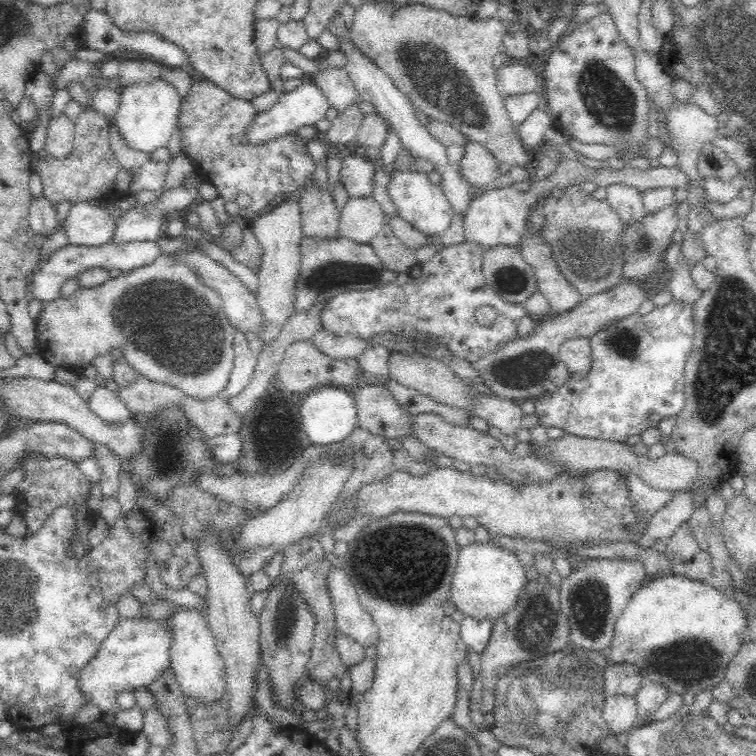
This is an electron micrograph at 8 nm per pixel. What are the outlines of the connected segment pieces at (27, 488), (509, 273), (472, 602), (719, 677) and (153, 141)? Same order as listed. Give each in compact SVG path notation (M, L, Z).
M24 448L12 463L16 470L21 472L14 496L20 514L26 522L25 536L36 535L56 510L66 507L71 516L71 529L68 542L64 544L67 550L65 556L74 559L86 556L86 553L92 549L88 541L88 532L94 525L95 513L86 505L91 482L80 471L79 461L72 460L71 457L50 455L48 452L43 452L43 449Z
M499 246L487 249L482 265L482 273L497 296L508 303L524 304L534 292L539 291L536 270L532 269L530 261L523 255L518 246Z
M470 542L459 546L457 566L448 584L448 592L444 596L444 606L448 612L460 611L464 616L493 620L500 612L512 608L516 600L516 592L524 586L530 572L517 560L514 552L502 549L498 544L488 542Z
M672 574L668 576L650 577L646 584L641 585L636 589L636 592L633 592L630 600L628 600L624 608L621 609L614 624L612 642L610 642L606 648L602 648L599 652L609 664L628 664L628 666L632 666L632 670L636 671L636 674L640 675L640 679L654 681L662 685L668 693L682 695L684 692L691 692L693 695L696 695L703 690L711 691L725 678L724 670L726 664L732 660L732 657L740 648L740 638L742 638L744 630L748 627L748 613L746 609L747 607L740 607L734 599L726 599L726 597L722 597L722 593L716 591L716 589L712 588L707 582L700 583L683 576Z
M163 80L152 86L128 86L120 93L120 102L113 121L127 147L150 155L156 148L167 146L178 119L178 108L178 93Z

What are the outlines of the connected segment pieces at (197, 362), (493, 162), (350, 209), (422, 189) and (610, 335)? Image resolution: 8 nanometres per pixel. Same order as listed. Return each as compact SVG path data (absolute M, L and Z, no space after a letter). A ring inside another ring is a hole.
M190 253L162 254L150 265L121 274L95 288L79 288L69 298L48 303L38 318L36 353L54 366L87 367L97 355L121 348L131 367L155 383L170 385L199 401L215 398L227 387L233 363L233 327L225 316L223 298L200 277Z
M466 141L464 155L458 167L464 179L474 188L490 188L499 176L499 162L484 146L472 141Z
M372 195L348 196L339 211L339 232L358 243L368 244L384 227L384 211Z
M395 169L391 173L387 190L399 215L422 234L427 237L434 237L442 235L449 228L453 215L450 203L442 189L431 183L425 173Z
M672 300L639 320L624 320L606 328L598 336L592 336L589 342L596 359L593 371L584 378L571 375L566 387L533 399L540 425L546 429L558 427L582 438L625 442L629 436L657 428L664 418L680 415L687 403L685 364L693 346L695 328L693 306Z

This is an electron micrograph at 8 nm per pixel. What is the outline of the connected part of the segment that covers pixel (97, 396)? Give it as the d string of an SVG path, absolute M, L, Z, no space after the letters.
M97 386L92 391L87 405L93 415L109 424L123 424L130 417L125 402L120 398L118 392L104 386Z

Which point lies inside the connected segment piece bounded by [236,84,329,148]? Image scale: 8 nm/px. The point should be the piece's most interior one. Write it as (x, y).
(305, 106)

